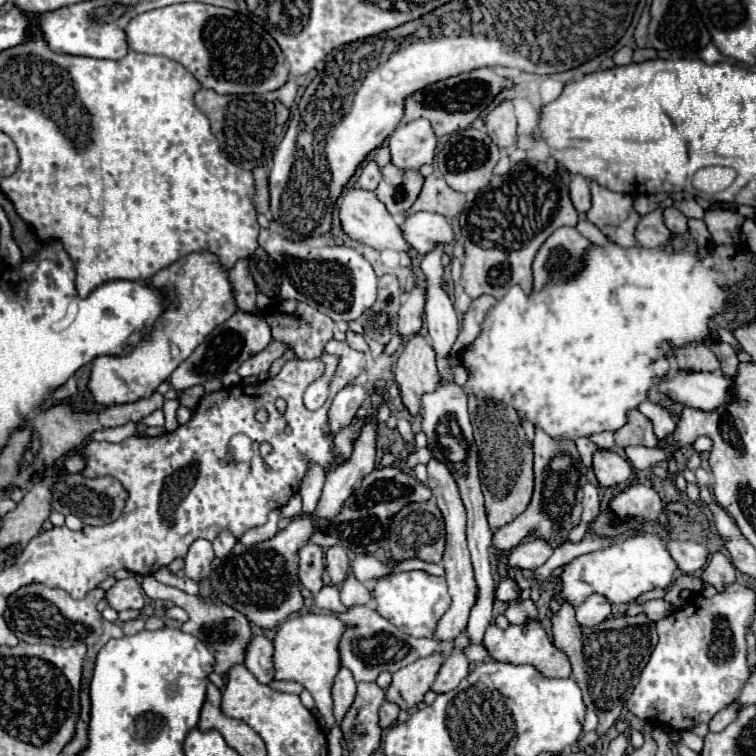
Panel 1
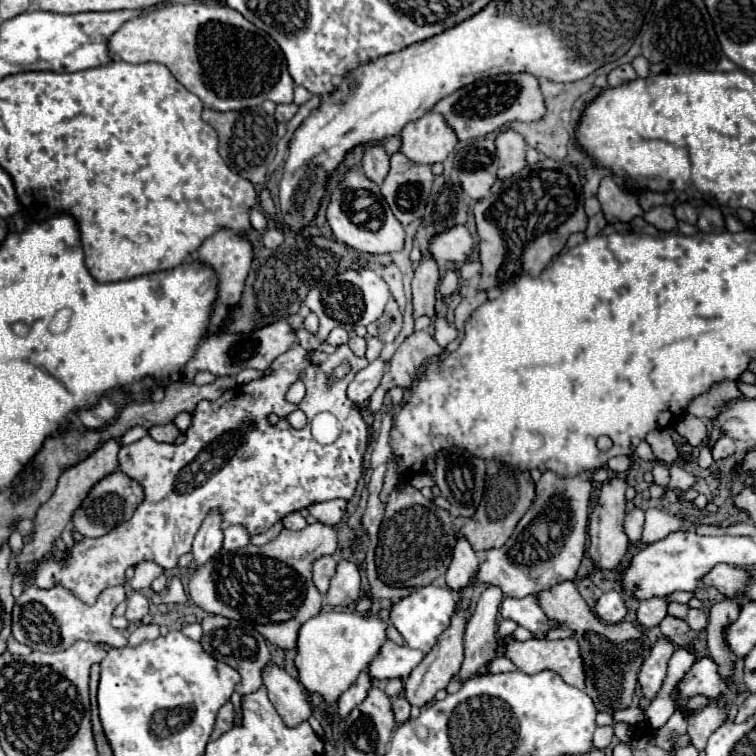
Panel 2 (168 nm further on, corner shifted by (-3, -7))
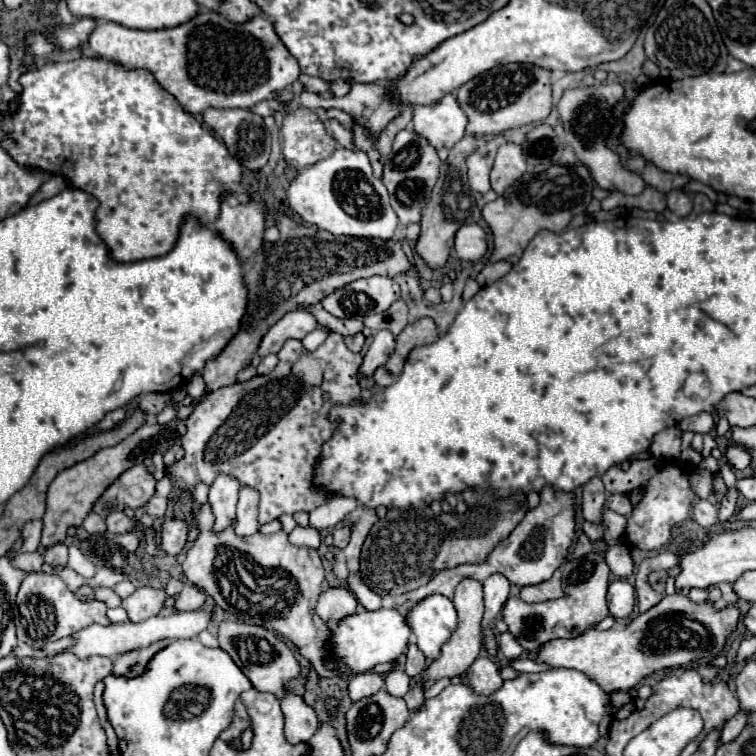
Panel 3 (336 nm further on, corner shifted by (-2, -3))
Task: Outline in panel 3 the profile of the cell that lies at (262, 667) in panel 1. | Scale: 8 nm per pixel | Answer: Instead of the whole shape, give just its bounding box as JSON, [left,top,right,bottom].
[280,691,318,745]

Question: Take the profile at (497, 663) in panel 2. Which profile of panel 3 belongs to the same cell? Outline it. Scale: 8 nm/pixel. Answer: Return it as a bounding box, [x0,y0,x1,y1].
[510,659,552,673]

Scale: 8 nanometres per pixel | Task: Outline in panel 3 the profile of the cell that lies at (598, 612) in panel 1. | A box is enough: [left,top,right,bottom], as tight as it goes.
[608,579,636,619]

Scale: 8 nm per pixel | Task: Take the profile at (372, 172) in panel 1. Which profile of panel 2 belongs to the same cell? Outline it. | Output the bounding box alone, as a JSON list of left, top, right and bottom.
[363,147,389,185]

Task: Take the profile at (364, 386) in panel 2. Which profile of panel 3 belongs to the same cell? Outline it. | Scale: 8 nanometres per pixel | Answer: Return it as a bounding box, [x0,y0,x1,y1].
[360,329,396,377]

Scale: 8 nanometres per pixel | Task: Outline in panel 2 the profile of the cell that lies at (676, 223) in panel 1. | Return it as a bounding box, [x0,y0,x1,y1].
[645,205,677,233]

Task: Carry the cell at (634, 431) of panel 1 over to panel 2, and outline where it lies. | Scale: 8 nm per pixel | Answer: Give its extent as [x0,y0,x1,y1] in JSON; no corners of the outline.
[645,429,679,463]

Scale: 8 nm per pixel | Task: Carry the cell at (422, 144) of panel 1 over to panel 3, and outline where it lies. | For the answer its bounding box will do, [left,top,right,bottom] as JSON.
[412,93,468,149]

